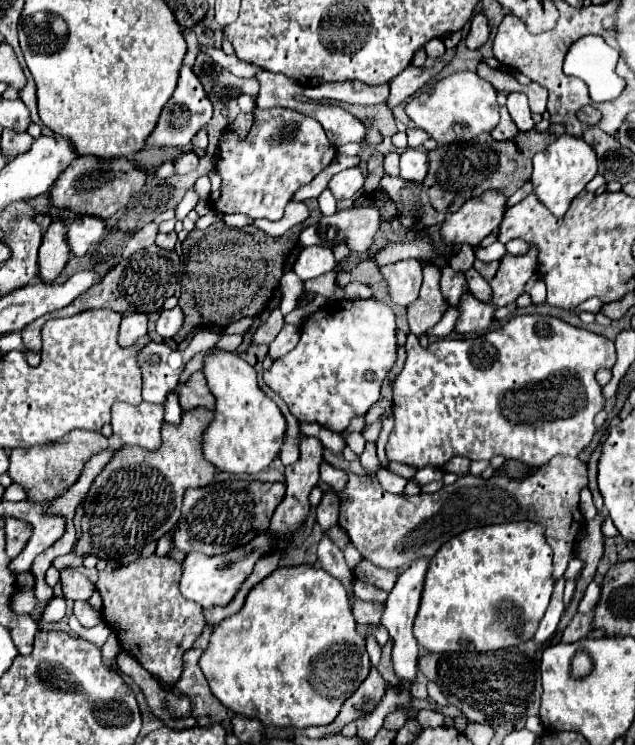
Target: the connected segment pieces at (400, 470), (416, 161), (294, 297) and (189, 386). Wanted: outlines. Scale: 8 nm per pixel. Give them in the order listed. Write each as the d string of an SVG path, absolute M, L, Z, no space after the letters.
M391 462L388 464L388 466L386 466L386 469L403 476L407 480L411 479L417 471L417 469L412 466L408 467L407 465L399 464L396 462Z
M408 148L402 152L400 178L410 180L410 182L422 182L426 178L426 168L428 168L426 152L414 150L414 148Z
M286 272L280 280L280 290L282 290L282 302L280 302L280 310L286 316L288 312L292 312L302 294L304 294L304 282L294 274L294 272Z
M194 372L188 382L180 388L180 406L184 412L194 410L194 408L208 408L214 410L216 402L212 392L208 390L206 378L202 372Z

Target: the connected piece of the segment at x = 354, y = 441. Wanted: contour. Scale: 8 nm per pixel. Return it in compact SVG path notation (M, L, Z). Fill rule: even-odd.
M350 432L348 438L346 438L346 444L348 444L348 448L350 448L352 452L356 452L358 456L360 456L362 450L364 450L364 438L362 438L360 432Z

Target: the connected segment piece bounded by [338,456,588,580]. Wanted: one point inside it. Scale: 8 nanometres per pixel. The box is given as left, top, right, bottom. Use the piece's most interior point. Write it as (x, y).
(390, 530)

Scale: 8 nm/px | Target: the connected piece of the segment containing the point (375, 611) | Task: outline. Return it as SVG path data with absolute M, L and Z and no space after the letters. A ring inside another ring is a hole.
M352 602L352 612L360 626L380 626L383 609L384 605L378 602Z

